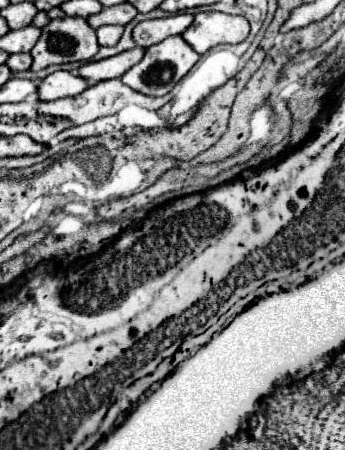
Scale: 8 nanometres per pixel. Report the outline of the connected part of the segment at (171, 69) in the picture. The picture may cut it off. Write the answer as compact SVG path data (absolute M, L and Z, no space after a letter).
M171 36L155 46L149 46L145 50L145 56L133 68L129 68L121 80L123 80L123 84L127 84L129 88L133 88L141 94L165 96L195 66L197 60L199 60L199 54L195 54L195 50L191 50L191 46L187 46L187 42L183 42L181 36Z

